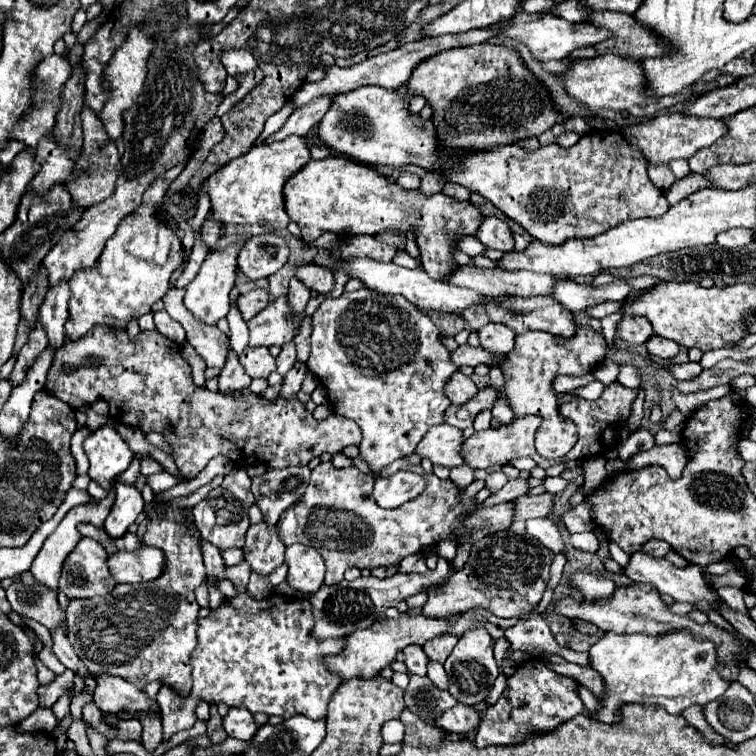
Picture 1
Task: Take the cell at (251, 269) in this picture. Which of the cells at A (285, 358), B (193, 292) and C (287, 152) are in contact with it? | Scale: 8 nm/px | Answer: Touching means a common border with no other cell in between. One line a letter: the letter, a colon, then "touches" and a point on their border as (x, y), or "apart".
A: apart
B: touches (236, 258)
C: touches (273, 231)

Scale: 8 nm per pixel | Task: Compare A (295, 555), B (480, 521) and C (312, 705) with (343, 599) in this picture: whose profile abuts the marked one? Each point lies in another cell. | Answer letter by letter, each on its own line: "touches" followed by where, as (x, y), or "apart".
A: touches (316, 590)
B: touches (334, 584)
C: touches (313, 625)

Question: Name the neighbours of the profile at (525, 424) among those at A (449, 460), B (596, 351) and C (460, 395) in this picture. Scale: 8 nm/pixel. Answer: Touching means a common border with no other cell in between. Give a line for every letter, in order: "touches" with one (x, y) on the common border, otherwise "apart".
A: touches (460, 452)
B: touches (529, 415)
C: apart

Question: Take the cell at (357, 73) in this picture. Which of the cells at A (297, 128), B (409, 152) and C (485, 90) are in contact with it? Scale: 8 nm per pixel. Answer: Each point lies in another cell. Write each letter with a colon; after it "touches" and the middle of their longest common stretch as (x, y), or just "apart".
A: touches (312, 100)
B: touches (363, 87)
C: touches (437, 53)

